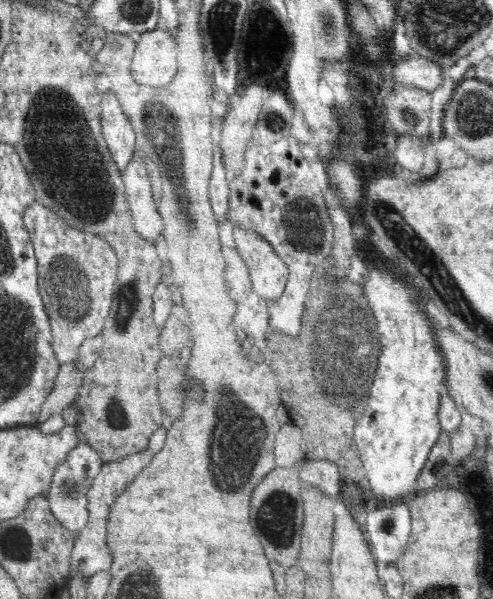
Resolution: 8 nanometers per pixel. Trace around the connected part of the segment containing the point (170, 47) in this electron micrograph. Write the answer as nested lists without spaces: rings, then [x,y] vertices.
[[[162,27],[141,33],[136,43],[134,60],[132,60],[132,76],[144,76],[154,82],[170,82],[172,74],[176,74],[177,44],[175,37]]]

